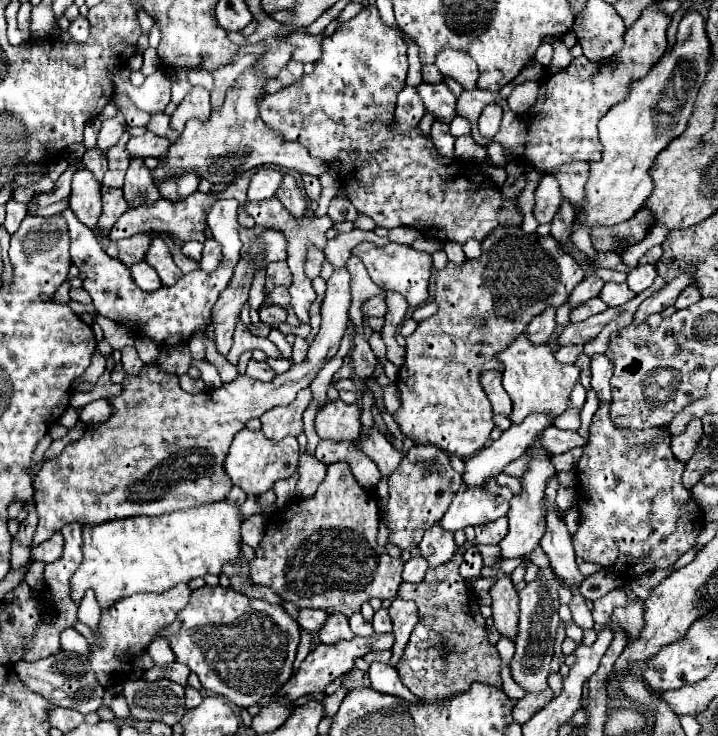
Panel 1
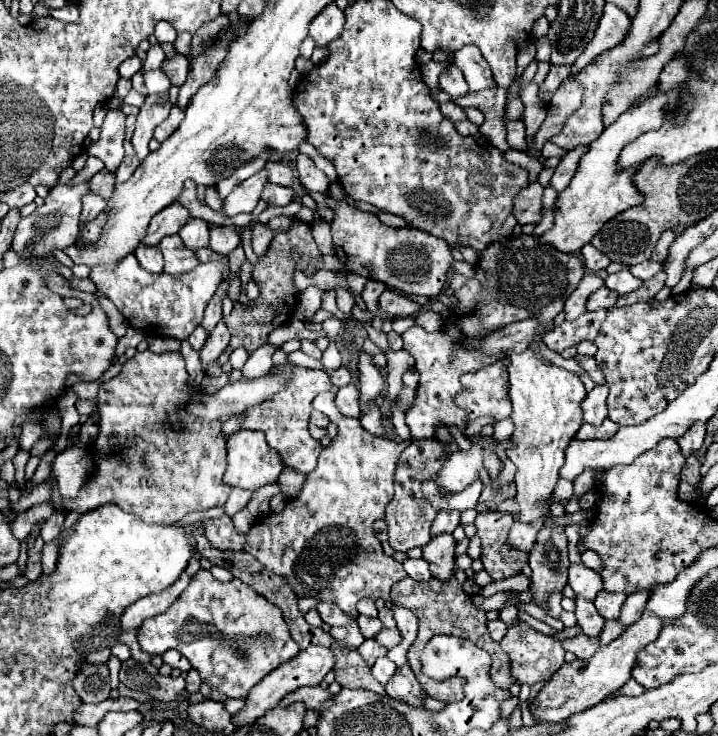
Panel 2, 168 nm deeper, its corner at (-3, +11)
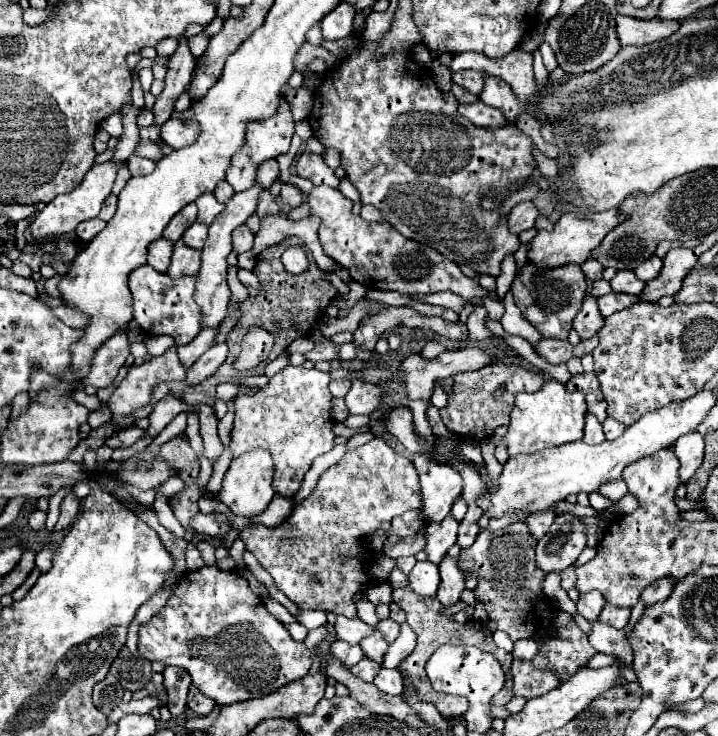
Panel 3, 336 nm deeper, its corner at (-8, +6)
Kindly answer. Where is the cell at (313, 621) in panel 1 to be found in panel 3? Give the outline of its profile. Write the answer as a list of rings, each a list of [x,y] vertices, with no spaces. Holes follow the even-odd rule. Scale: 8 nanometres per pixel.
[[[337,616],[335,620],[335,632],[339,640],[351,642],[351,644],[359,644],[359,640],[367,634],[371,634],[371,626],[367,626],[363,620],[359,618],[345,618],[345,616]]]

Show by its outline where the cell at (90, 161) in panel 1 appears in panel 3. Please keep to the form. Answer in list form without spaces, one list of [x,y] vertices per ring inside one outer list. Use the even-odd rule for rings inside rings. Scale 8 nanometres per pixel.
[[[109,194],[109,196],[105,198],[105,202],[103,202],[103,206],[101,206],[99,218],[109,220],[109,218],[115,214],[115,210],[117,210],[117,196],[115,196],[115,194]]]

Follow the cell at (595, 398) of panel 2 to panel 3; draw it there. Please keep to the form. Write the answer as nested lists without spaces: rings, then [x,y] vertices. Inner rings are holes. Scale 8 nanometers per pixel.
[[[587,414],[585,416],[585,436],[583,436],[583,442],[587,444],[599,444],[605,440],[605,434],[603,434],[603,428],[601,428],[601,422],[595,418],[595,414]]]

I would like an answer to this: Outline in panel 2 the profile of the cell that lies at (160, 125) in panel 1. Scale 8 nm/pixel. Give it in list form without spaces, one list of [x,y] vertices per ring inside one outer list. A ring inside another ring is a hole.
[[[158,93],[158,95],[148,95],[144,105],[140,107],[138,121],[136,121],[136,131],[132,137],[132,145],[138,153],[138,159],[144,159],[148,151],[148,143],[152,139],[152,133],[156,125],[160,125],[172,109],[172,103],[168,101],[168,93]]]

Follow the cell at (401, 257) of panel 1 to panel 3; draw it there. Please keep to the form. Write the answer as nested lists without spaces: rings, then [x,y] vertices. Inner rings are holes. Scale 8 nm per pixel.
[[[315,186],[307,198],[311,214],[321,218],[319,240],[327,256],[331,256],[339,266],[349,270],[349,276],[373,290],[395,290],[401,294],[433,294],[433,292],[453,292],[465,300],[483,298],[495,292],[483,290],[475,280],[467,278],[455,262],[451,262],[441,252],[401,236],[391,224],[365,222],[361,216],[353,214],[351,200],[339,190],[327,186]]]

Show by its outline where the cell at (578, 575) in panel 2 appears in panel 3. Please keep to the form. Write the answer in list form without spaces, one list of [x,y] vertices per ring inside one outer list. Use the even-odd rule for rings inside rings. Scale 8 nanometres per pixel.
[[[593,590],[593,592],[585,592],[585,594],[579,596],[577,612],[581,616],[585,616],[587,620],[595,620],[599,616],[599,612],[603,610],[603,606],[605,606],[603,594],[599,594],[597,590]]]

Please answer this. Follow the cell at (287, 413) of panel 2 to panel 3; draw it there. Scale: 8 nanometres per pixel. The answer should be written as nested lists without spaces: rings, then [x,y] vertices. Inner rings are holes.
[[[285,366],[253,396],[235,398],[235,424],[229,446],[235,456],[251,448],[265,448],[271,452],[275,462],[275,494],[293,496],[311,462],[335,446],[335,436],[331,432],[333,420],[329,414],[333,398],[327,388],[329,380],[329,374],[315,368]]]

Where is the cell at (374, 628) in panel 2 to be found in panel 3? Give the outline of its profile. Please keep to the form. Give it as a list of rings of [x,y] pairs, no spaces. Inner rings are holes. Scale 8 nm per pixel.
[[[373,630],[369,636],[365,636],[361,640],[361,648],[363,648],[365,656],[373,658],[375,662],[381,662],[383,660],[383,654],[387,652],[387,646],[389,644],[385,642],[385,638],[383,638],[383,634],[379,630]]]

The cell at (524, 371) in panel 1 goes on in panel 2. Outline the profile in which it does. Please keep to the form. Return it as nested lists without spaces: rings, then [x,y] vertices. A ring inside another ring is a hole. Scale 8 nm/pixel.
[[[528,349],[524,353],[510,355],[510,401],[512,401],[512,423],[514,433],[510,441],[514,447],[506,451],[508,459],[516,465],[516,501],[520,503],[518,521],[532,523],[546,515],[546,509],[536,505],[538,499],[546,499],[552,495],[558,469],[564,463],[564,449],[574,439],[576,431],[582,427],[582,399],[586,397],[586,389],[576,373],[546,365],[536,357],[536,349]]]

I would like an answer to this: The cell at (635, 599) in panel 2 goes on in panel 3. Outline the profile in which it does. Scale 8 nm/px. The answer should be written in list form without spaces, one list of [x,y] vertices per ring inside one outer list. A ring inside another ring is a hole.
[[[663,578],[659,582],[653,582],[651,586],[647,586],[643,592],[641,592],[641,602],[645,606],[653,606],[657,602],[665,602],[669,598],[673,590],[673,582],[669,578]]]

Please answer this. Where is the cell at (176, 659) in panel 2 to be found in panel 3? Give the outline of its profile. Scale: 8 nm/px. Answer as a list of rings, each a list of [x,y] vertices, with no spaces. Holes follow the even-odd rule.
[[[167,666],[163,676],[165,676],[165,690],[167,690],[167,708],[173,716],[181,716],[185,708],[187,690],[191,686],[191,676],[185,668],[179,666]]]

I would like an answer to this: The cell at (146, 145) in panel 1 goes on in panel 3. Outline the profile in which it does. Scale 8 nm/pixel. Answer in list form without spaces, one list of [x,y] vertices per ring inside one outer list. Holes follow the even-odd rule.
[[[171,118],[161,126],[161,138],[171,148],[183,148],[189,146],[199,136],[199,126],[195,122]]]

